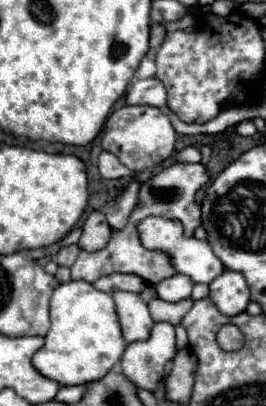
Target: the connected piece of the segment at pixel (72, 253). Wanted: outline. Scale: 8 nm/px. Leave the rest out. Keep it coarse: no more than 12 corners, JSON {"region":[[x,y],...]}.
{"region":[[76,244],[60,248],[58,264],[72,266],[80,248]]}

